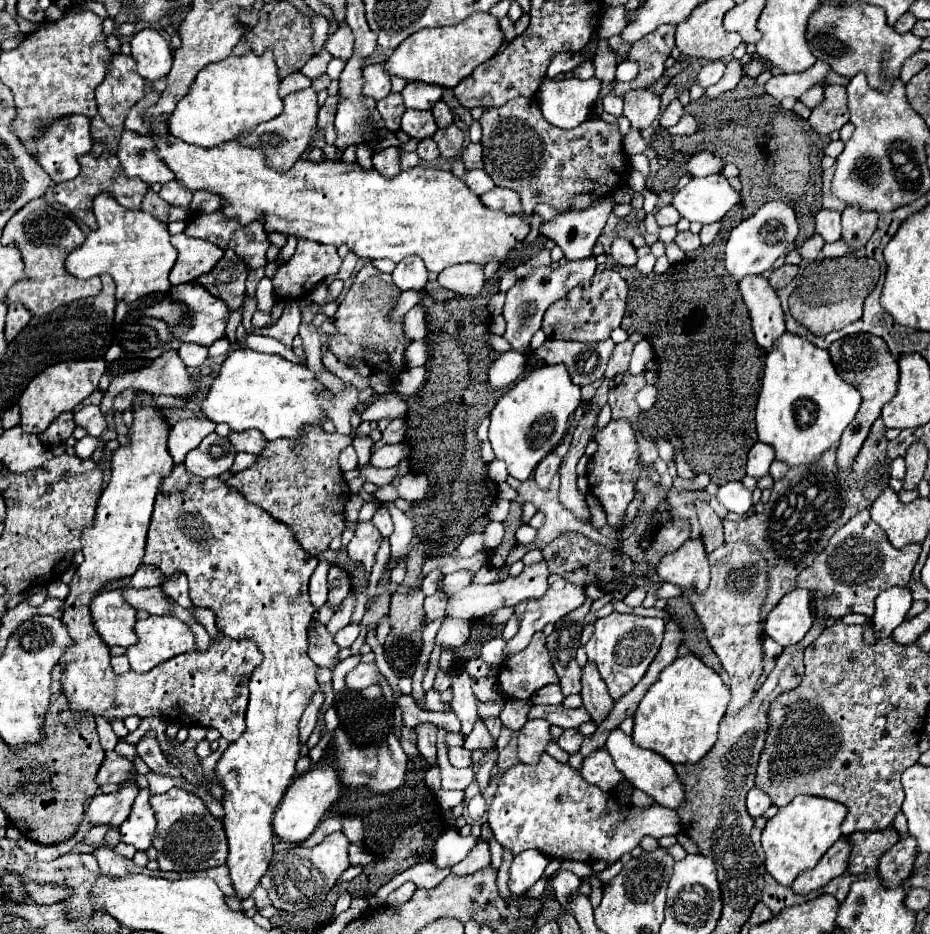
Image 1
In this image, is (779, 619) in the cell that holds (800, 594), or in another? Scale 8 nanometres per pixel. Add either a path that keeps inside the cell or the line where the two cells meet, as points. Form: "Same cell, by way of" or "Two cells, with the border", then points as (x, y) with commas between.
Same cell, by way of (785, 623)

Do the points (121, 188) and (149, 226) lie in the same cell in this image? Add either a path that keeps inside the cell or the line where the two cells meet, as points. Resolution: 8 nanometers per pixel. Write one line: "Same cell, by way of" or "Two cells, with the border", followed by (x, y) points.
Two cells, with the border (91, 231), (97, 227), (97, 220), (93, 213), (93, 199), (99, 193), (112, 193), (112, 196), (115, 196), (116, 200), (126, 208), (141, 209)

